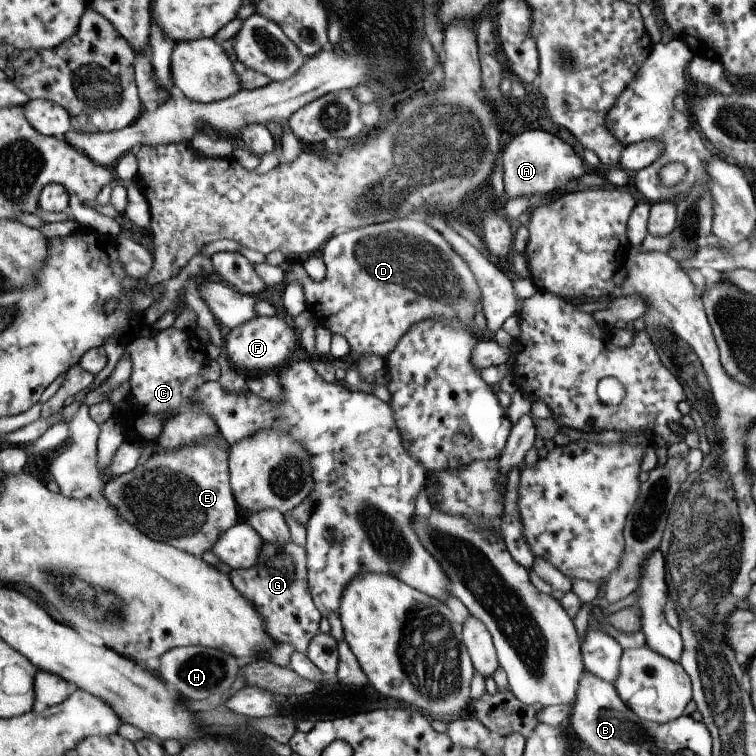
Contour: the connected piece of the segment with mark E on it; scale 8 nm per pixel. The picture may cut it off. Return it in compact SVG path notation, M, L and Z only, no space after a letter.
M221 435L211 438L209 442L185 446L183 450L152 453L145 463L137 466L133 472L116 476L111 482L106 483L104 495L119 510L119 514L127 518L127 522L139 527L151 538L173 545L189 554L201 556L204 552L212 551L219 538L243 519L231 486L230 449L229 442Z

